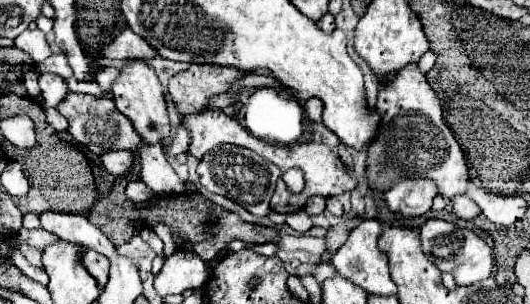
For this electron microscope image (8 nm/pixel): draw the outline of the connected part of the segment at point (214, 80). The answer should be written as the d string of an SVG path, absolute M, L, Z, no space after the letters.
M190 63L186 71L180 71L170 79L168 91L178 107L180 115L196 113L208 107L208 101L220 93L226 93L234 81L248 75L270 75L266 69L244 73L242 69L222 65L198 65Z

